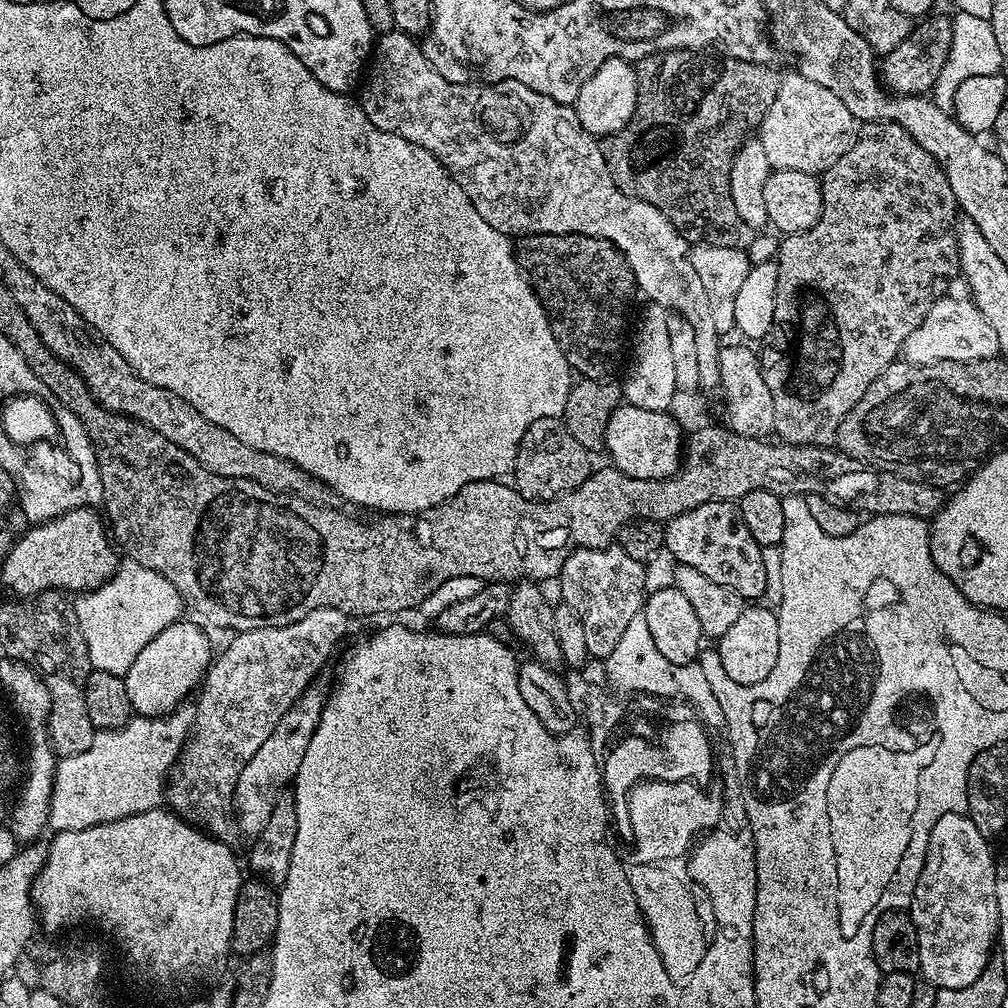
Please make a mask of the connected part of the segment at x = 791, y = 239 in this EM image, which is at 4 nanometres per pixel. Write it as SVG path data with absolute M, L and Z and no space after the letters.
M868 122L857 131L856 139L852 145L846 150L846 154L842 154L842 158L838 158L838 162L834 162L834 166L830 166L823 172L820 180L820 193L822 194L822 202L824 209L820 212L818 222L814 222L814 226L810 226L805 232L793 232L785 235L784 240L780 244L780 253L774 257L776 265L776 285L774 286L774 318L772 325L768 331L768 335L764 337L758 348L760 357L760 369L762 370L762 378L766 382L766 390L770 390L770 398L774 402L774 432L785 444L809 444L810 446L818 446L819 448L827 448L835 445L836 435L838 434L838 426L842 426L842 418L846 418L846 414L850 414L850 410L854 410L854 406L858 406L858 398L862 398L862 394L866 394L866 390L870 390L872 383L877 380L886 369L897 363L898 357L901 355L906 338L910 338L910 334L914 334L914 330L918 330L918 326L922 326L922 322L932 310L932 304L935 300L939 300L941 296L949 291L948 283L952 280L952 275L960 272L960 250L961 245L956 244L956 212L958 216L958 205L956 203L956 195L950 190L950 182L946 178L946 174L940 169L940 164L931 156L926 154L926 150L922 150L922 146L918 146L918 142L914 142L914 138L902 126L898 126L894 122Z

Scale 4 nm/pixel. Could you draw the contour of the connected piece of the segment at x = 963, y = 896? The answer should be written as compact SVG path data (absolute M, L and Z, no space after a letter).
M963 811L958 814L942 814L934 822L930 838L924 850L924 865L916 877L910 915L918 934L919 975L928 980L936 989L958 990L970 986L978 974L986 970L1000 935L1000 915L996 897L996 862L992 856L989 837L983 836L974 822Z

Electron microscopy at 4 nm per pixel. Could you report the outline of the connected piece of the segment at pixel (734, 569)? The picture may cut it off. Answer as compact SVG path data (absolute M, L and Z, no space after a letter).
M731 500L706 502L667 521L664 524L664 547L670 550L676 564L692 566L710 578L710 582L718 582L737 592L745 602L759 601L765 595L766 571L761 546L754 542L750 530L746 530L740 509Z

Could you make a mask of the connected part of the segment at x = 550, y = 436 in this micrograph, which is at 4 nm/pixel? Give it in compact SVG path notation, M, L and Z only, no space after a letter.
M540 416L524 431L520 445L516 451L516 466L514 469L514 487L527 500L552 500L555 496L566 494L592 475L594 463L589 449L582 446L566 430L563 419L555 416Z

